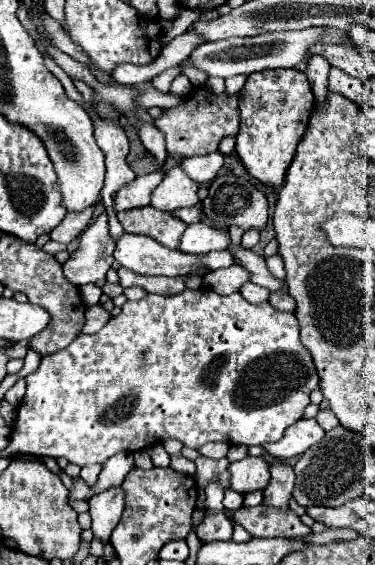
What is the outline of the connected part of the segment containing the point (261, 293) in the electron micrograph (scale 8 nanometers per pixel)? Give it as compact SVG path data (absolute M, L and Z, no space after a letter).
M246 282L244 284L244 298L250 302L250 304L262 304L262 302L268 302L270 298L270 292L262 286L256 286L252 282Z

